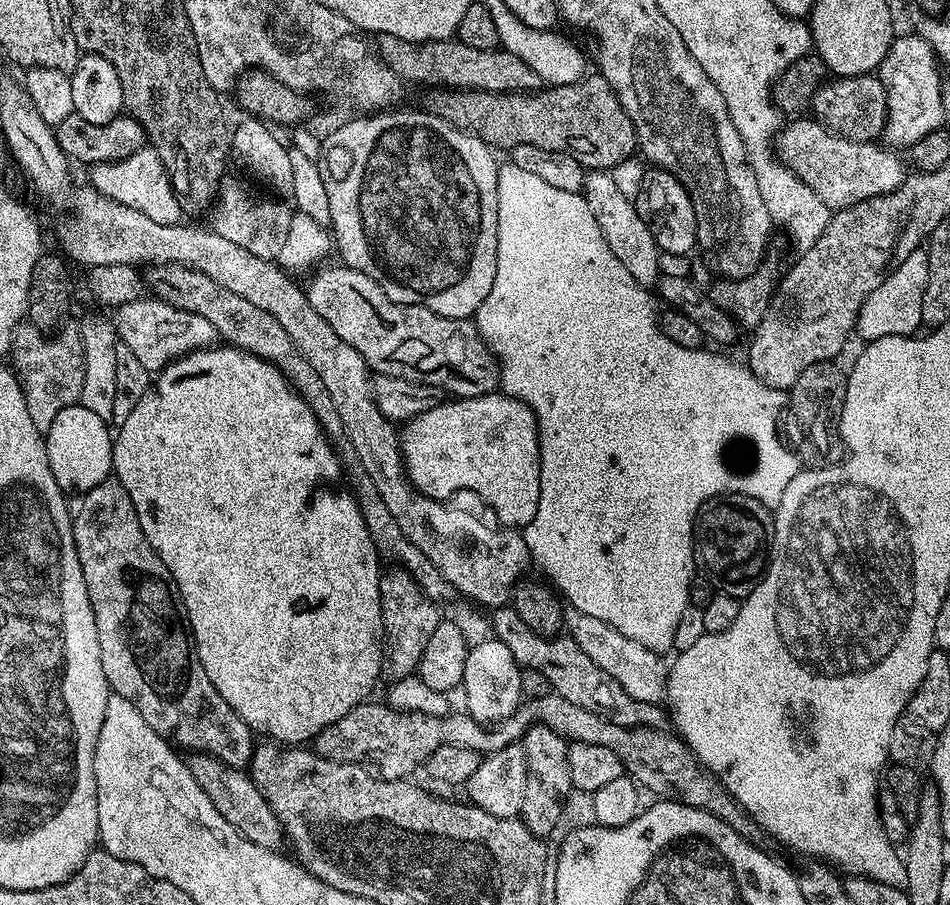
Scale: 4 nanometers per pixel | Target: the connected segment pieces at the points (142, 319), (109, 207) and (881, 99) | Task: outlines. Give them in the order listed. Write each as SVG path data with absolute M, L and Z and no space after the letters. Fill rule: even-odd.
M141 298L126 302L115 309L114 325L119 343L151 374L159 373L161 368L198 348L210 348L217 343L218 337L214 326L198 314L178 310L166 302L155 298Z
M87 190L80 192L76 197L73 195L72 216L68 216L60 224L60 244L68 254L67 259L73 260L76 264L85 264L89 269L94 266L118 266L119 264L130 264L133 266L155 266L157 264L181 264L187 268L198 270L206 274L206 278L214 278L218 286L226 286L226 290L234 290L234 294L239 294L246 298L246 302L254 302L254 306L259 306L261 310L266 310L266 314L274 314L290 334L294 346L314 366L314 371L318 373L318 378L326 385L326 391L330 393L330 399L334 402L338 410L338 418L342 418L342 430L346 434L348 441L354 446L358 454L358 462L362 462L362 470L370 474L374 486L378 486L378 494L382 494L382 502L390 509L390 514L394 514L394 522L398 522L398 530L406 534L430 562L444 576L444 579L456 589L461 597L469 596L472 600L477 600L480 604L485 604L488 610L493 608L503 608L511 601L513 589L519 584L527 570L530 568L530 557L528 547L524 541L523 535L516 530L505 530L503 527L495 526L491 528L488 524L483 524L472 512L467 512L464 508L447 508L449 505L443 500L435 500L432 496L422 494L412 485L408 479L408 473L404 470L404 456L400 452L400 437L398 428L393 421L388 420L378 410L378 406L372 397L372 379L368 363L350 346L350 342L342 342L322 314L310 306L307 293L296 286L291 280L289 273L281 268L279 263L263 260L256 254L250 254L248 250L242 250L242 246L234 246L227 238L222 238L218 233L212 231L211 227L195 228L192 224L181 222L178 224L163 224L154 222L154 218L146 218L138 210L130 210L128 206L122 206L110 198L106 198L101 192Z
M879 75L837 76L825 79L814 94L811 115L828 131L859 144L876 142L884 135L884 123L888 117L886 90Z

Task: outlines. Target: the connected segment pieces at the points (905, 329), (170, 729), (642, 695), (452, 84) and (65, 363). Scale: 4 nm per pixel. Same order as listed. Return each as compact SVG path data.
M923 247L914 249L898 267L891 269L888 277L880 281L880 285L866 298L856 319L855 331L860 332L861 341L890 338L891 336L910 336L919 333L922 328L922 294L926 294L926 278L930 278L928 253Z
M109 478L83 493L81 500L84 501L80 509L75 509L72 517L72 537L94 610L94 626L98 626L98 650L102 654L102 670L106 670L109 689L134 702L138 714L146 718L146 726L177 749L189 748L187 751L192 754L204 752L234 768L247 769L252 762L254 733L242 718L238 718L226 698L214 690L214 682L206 678L178 586L162 558L158 558L150 546L142 522L138 522L134 502L130 502L130 494L126 494L126 486L118 479Z
M571 606L563 609L563 627L567 635L580 643L583 652L590 654L594 662L604 665L606 674L610 674L610 678L614 678L614 682L618 682L618 686L622 686L622 690L630 694L630 698L638 698L638 702L650 702L651 704L660 704L665 699L668 691L669 665L666 660L664 664L665 657L661 653L651 652L646 646L634 642L634 638L626 638L626 634L618 634L618 630L606 626L606 622L598 622L598 618L590 618L590 614L582 614L582 610Z
M379 34L375 37L374 47L380 56L382 62L386 62L386 66L390 66L390 70L394 70L394 74L400 77L401 81L409 82L414 80L416 82L426 82L428 84L440 84L436 86L443 86L448 90L475 90L477 92L535 92L541 87L541 80L538 74L534 74L534 70L530 70L530 66L526 66L526 62L522 62L522 58L518 58L514 53L507 50L501 50L499 47L493 46L486 50L478 50L478 46L466 46L466 42L462 42L459 38L451 40L407 40L406 38L394 38L394 34Z
M22 322L12 339L10 367L20 383L26 410L30 410L30 419L42 434L50 430L50 422L54 422L54 418L58 418L66 406L79 404L82 394L84 354L81 329L76 326L63 328L48 335L33 324Z

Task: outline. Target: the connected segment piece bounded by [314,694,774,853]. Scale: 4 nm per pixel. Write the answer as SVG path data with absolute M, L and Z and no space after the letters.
M555 694L521 703L513 716L507 716L505 720L487 726L467 714L427 716L417 712L396 712L384 702L372 703L365 702L354 706L350 714L342 714L338 722L326 726L326 730L316 735L315 752L327 760L338 760L341 764L376 764L375 771L381 780L398 781L411 777L416 764L423 765L427 762L430 754L434 754L438 746L457 744L460 748L469 748L481 754L497 752L517 743L532 725L541 723L550 726L569 742L581 740L591 742L593 746L607 746L609 750L614 750L614 754L618 754L618 758L624 763L625 773L631 776L641 789L649 788L656 795L653 797L675 800L678 804L706 810L714 814L714 818L722 818L722 822L726 822L730 830L746 838L746 842L750 842L755 848L767 853L773 851L772 837L736 803L730 790L726 790L724 783L697 760L679 735L671 731L618 726L606 717L594 714L590 710L582 710L582 706L574 706L574 702L566 702L566 698Z

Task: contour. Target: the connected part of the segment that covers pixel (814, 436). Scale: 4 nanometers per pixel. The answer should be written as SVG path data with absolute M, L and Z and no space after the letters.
M823 360L806 366L786 396L786 436L799 456L801 465L809 468L828 468L840 463L846 455L840 419L848 377L845 369L840 369L838 365L831 360Z

